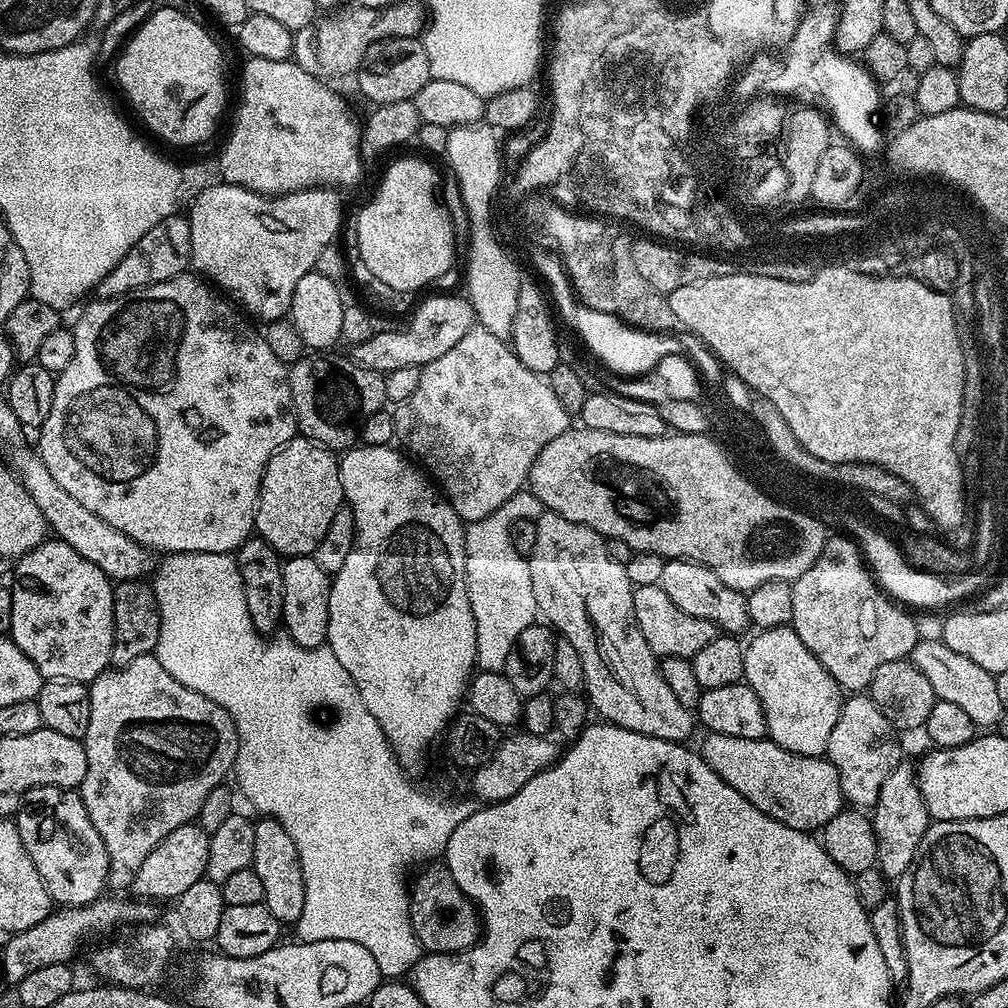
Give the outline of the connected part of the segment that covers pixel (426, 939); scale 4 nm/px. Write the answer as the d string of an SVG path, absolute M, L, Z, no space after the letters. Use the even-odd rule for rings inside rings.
M429 863L424 870L425 872L416 881L411 881L410 895L408 898L412 929L418 938L421 949L425 953L431 954L434 952L464 952L468 948L474 947L476 941L482 935L482 921L476 905L468 899L468 895L461 890L458 882L454 882L450 870L443 863Z

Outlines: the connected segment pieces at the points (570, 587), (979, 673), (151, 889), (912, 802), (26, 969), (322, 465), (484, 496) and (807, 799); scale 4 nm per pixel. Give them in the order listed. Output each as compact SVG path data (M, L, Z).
M547 510L541 511L540 515L536 517L536 529L538 530L538 538L534 538L534 550L532 555L527 557L528 565L530 566L530 582L534 582L534 598L536 599L536 606L539 615L563 639L570 641L574 645L574 650L578 650L578 655L582 657L582 670L584 671L584 682L586 685L586 700L594 709L597 717L603 718L609 724L617 724L626 730L634 730L638 734L646 734L654 738L662 738L663 740L675 740L677 742L687 741L687 736L692 732L692 720L694 724L694 716L689 708L682 706L682 702L678 702L676 698L670 700L668 698L668 706L670 708L668 714L656 714L656 718L652 714L646 714L640 704L636 706L636 714L632 708L632 700L626 698L626 692L618 692L616 682L610 676L604 676L604 670L600 670L600 666L594 666L594 656L590 654L588 646L586 646L586 634L596 630L594 626L594 616L590 612L590 606L586 604L584 596L592 596L590 592L616 592L616 594L608 594L606 600L612 602L612 608L620 608L622 616L630 616L634 614L634 598L632 597L633 586L630 578L626 578L626 570L623 564L614 562L614 558L610 558L608 553L608 545L605 537L601 536L599 532L595 532L590 526L579 524L578 522L570 522L570 518L562 518L556 512Z
M939 638L917 639L910 659L914 666L918 666L918 670L922 670L922 674L926 674L930 686L934 686L936 699L955 702L961 710L966 710L966 714L970 714L977 729L991 729L1000 721L1000 715L1006 709L998 699L996 676L982 670L982 666L978 666L978 662L970 662L970 658L965 658L962 654L950 650L950 646L946 646L944 641Z
M196 822L178 826L178 830L170 830L170 834L166 834L166 838L162 838L162 842L158 842L158 846L150 850L146 862L142 862L142 870L138 870L138 878L134 878L132 883L131 895L148 902L172 902L189 886L194 886L194 882L205 879L210 858L209 835Z
M908 762L894 766L894 770L890 770L890 778L886 778L886 783L882 786L882 794L878 794L878 802L870 812L878 842L876 864L883 876L892 882L906 874L910 862L914 862L918 842L922 842L930 823L920 783L916 781L916 773L917 769L913 765L911 768Z
M101 898L92 904L83 904L80 908L57 907L38 926L30 926L30 930L11 933L4 944L4 976L12 986L22 982L26 974L38 970L38 966L54 966L68 964L71 956L80 948L80 943L87 936L100 932L103 928L124 926L139 926L153 919L153 905L148 902L137 902L135 899L108 900Z
M299 434L293 436L290 442L286 442L279 448L270 458L270 462L264 471L264 477L260 483L260 500L256 504L256 526L255 535L259 539L265 540L274 551L279 552L281 557L289 556L310 556L315 553L318 542L322 542L322 534L326 534L326 530L330 526L330 521L334 518L334 514L338 514L338 510L345 503L344 491L342 490L342 482L340 481L340 461L337 453L333 449L326 448L322 444L315 444L313 440L308 440L305 436Z
M473 326L466 334L466 338L462 338L462 342L458 342L451 350L446 350L446 354L442 354L442 358L434 358L434 362L430 362L420 369L418 386L414 389L414 394L410 394L410 398L406 398L404 404L395 405L392 421L396 427L395 439L401 440L405 444L403 447L423 465L427 475L438 485L444 499L452 505L461 521L464 522L481 520L494 514L494 510L498 510L498 506L502 506L502 502L506 502L514 493L521 491L528 479L528 471L538 458L538 454L542 454L542 450L550 442L554 442L554 438L558 438L558 434L567 432L570 427L568 412L562 410L562 405L558 403L558 397L555 396L554 390L550 390L547 379L541 373L522 366L522 362L512 351L511 343L508 340L498 338L494 334L490 334L490 330L479 326Z
M708 732L698 745L700 757L742 798L749 800L762 814L799 832L809 834L823 829L830 818L845 811L846 801L838 782L838 770L824 756L794 754L770 739L730 738L730 734Z

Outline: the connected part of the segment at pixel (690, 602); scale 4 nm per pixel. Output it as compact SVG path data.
M665 559L662 566L660 588L666 590L666 595L678 610L686 610L694 618L706 618L721 633L741 634L750 628L748 618L748 597L745 593L734 590L714 574L705 564L695 564L692 560Z

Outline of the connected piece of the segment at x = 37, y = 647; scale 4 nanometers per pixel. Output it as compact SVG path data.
M45 539L34 550L30 550L15 561L16 577L10 580L14 598L14 615L10 618L11 637L38 666L45 680L73 680L79 684L91 685L112 664L112 643L114 642L114 610L112 609L113 581L106 573L98 570L94 562L86 562L74 546L65 540Z

